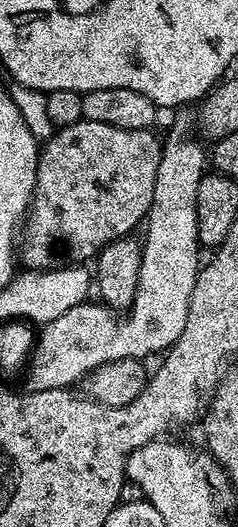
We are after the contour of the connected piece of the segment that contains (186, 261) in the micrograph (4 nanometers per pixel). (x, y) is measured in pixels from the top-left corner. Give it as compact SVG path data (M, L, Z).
M181 120L170 130L169 137L164 137L159 170L155 174L155 194L149 207L149 214L143 221L145 238L143 237L141 244L142 265L139 266L138 289L135 290L133 304L124 314L118 315L104 303L86 302L79 306L71 306L67 314L59 314L59 318L44 325L36 337L36 343L25 369L27 378L24 385L28 391L72 387L77 380L82 381L105 363L119 362L125 358L143 360L146 359L145 356L168 351L178 340L187 322L187 306L191 302L191 290L195 290L195 278L199 271L197 191L199 182L207 171L207 148L204 148L206 145L196 135L194 136L189 133L188 122Z

